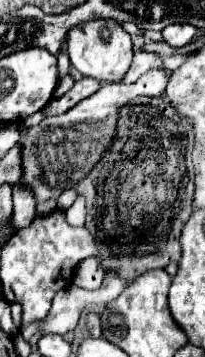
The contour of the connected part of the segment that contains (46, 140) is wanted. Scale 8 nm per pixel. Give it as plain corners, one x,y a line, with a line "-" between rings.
164,68
148,70
138,82
102,84
102,88
90,98
78,102
62,116
44,118
38,126
22,132
22,182
30,184
36,194
36,202
58,198
62,190
78,184
104,156
114,138
118,136
118,112
122,106
130,106
134,98
148,96
160,98
170,80
170,72

